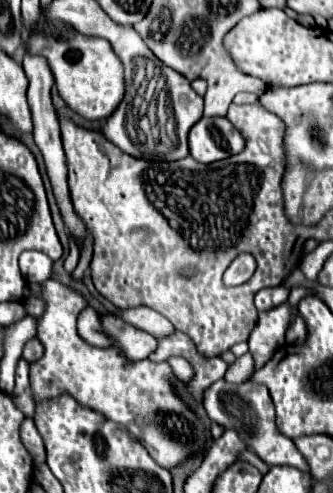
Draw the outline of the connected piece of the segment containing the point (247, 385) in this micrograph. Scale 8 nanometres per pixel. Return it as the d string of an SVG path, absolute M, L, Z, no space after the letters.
M252 376L242 384L228 384L224 378L218 380L212 388L204 392L204 406L208 408L208 418L216 424L220 424L224 430L236 430L240 438L244 440L246 448L252 450L266 466L294 466L304 472L306 460L302 460L302 454L294 450L294 444L288 436L284 436L274 422L274 404L268 394L268 388L262 384L256 384Z

